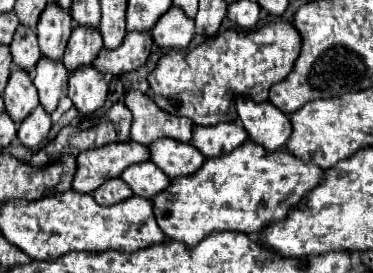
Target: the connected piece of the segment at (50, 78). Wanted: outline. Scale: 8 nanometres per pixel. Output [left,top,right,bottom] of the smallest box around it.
[34,56,68,112]

